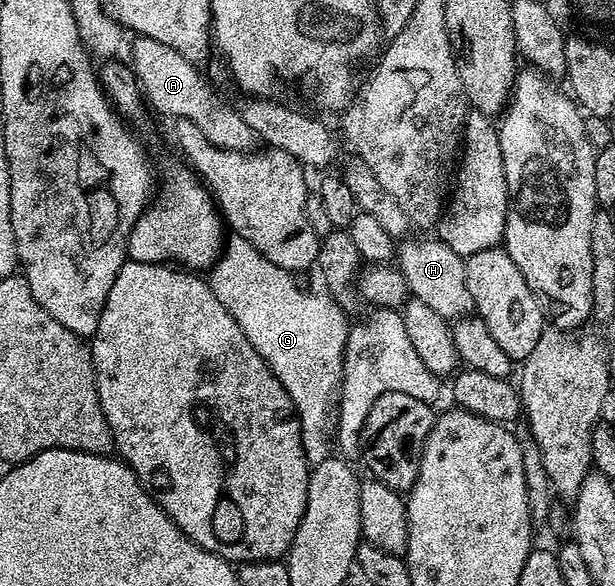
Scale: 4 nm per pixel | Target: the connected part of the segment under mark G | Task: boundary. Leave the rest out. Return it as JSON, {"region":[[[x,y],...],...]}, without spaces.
{"region":[[[238,236],[226,239],[221,257],[209,270],[209,281],[217,300],[237,320],[245,340],[269,364],[293,400],[299,414],[303,447],[308,463],[323,462],[333,450],[327,429],[333,426],[333,411],[343,389],[343,353],[347,347],[349,321],[344,307],[330,293],[310,294],[294,282],[273,260],[265,260],[249,240]]]}

